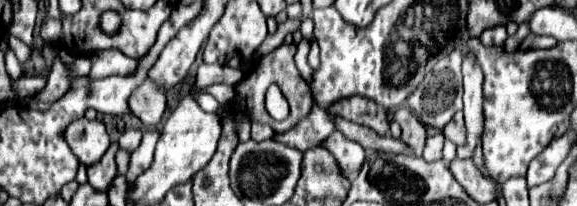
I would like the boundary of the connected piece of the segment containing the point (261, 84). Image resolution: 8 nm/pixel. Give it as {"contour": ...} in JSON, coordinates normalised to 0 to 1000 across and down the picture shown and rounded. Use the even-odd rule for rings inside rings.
{"contour":[[[487,214],[484,233],[477,233],[470,262],[463,272],[452,272],[449,301],[442,311],[442,330],[425,359],[425,379],[407,417],[411,437],[411,553],[421,553],[425,573],[432,583],[445,583],[445,592],[459,592],[466,602],[477,641],[497,641],[501,621],[508,621],[508,602],[515,602],[515,583],[522,583],[522,563],[532,563],[536,553],[536,524],[542,524],[542,476],[539,476],[539,437],[536,437],[536,408],[529,408],[522,350],[515,350],[515,320],[511,320],[511,243],[515,223],[511,214]],[[470,408],[480,408],[490,447],[490,466],[497,476],[501,495],[501,563],[494,592],[480,592],[466,563],[463,524],[459,524],[459,447]]]}

